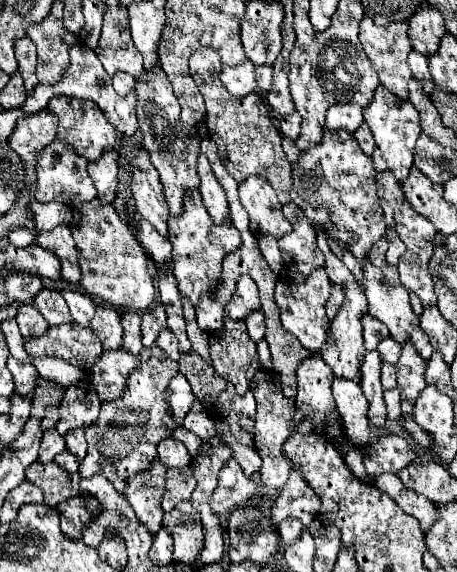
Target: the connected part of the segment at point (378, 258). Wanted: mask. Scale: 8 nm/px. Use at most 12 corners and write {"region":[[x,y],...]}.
{"region":[[380,240],[370,248],[368,258],[378,268],[386,266],[384,258],[388,240]]}

